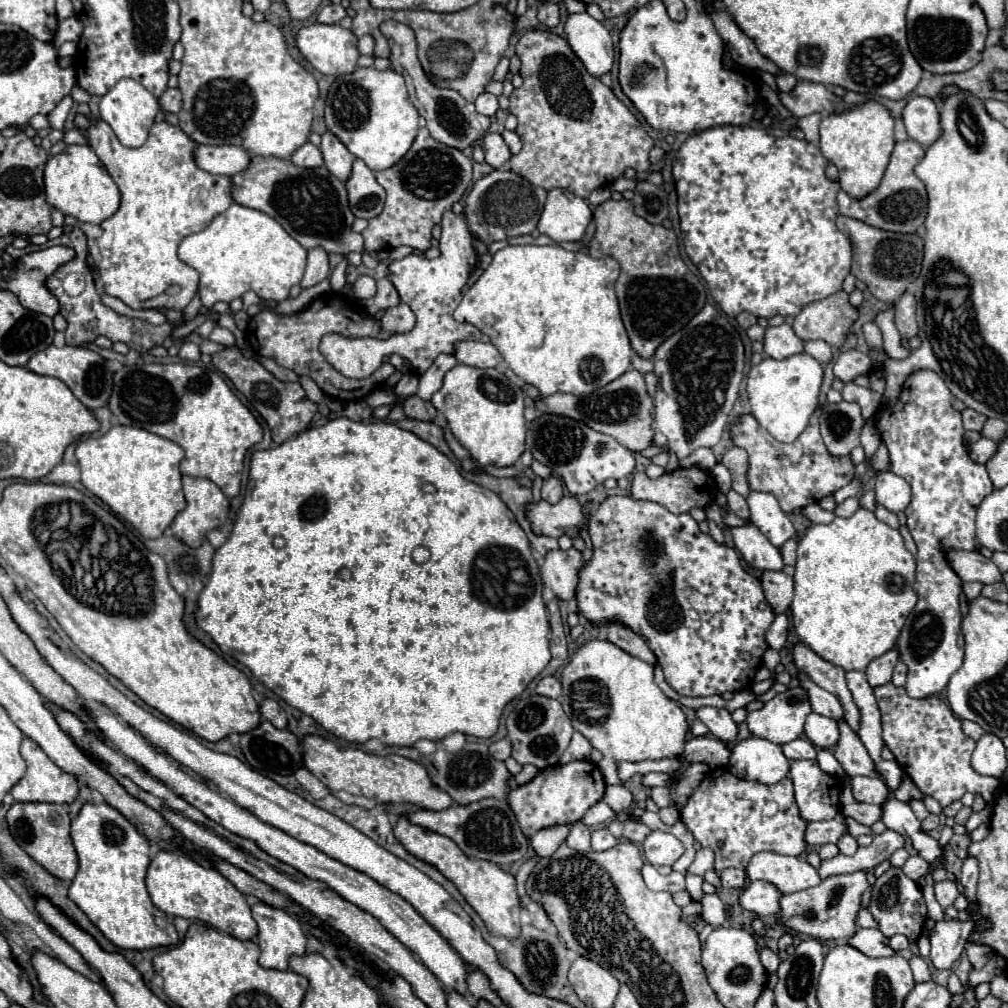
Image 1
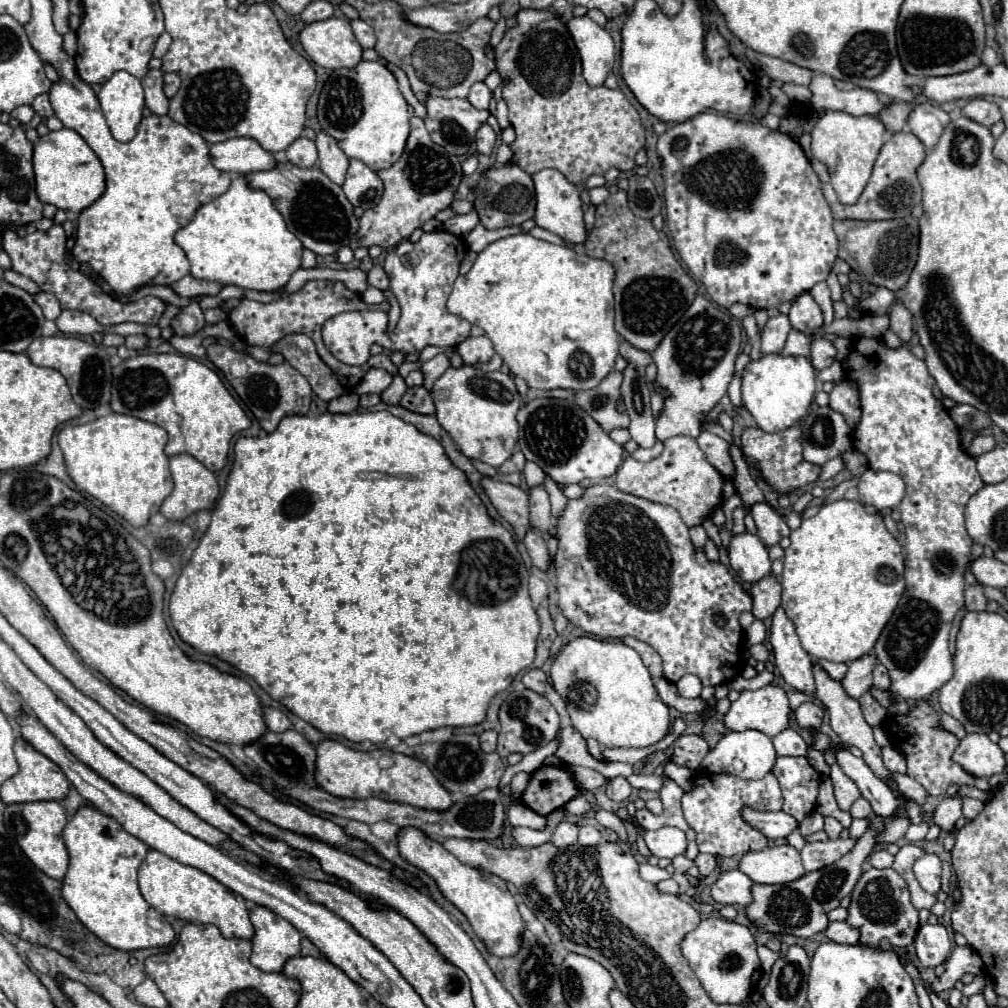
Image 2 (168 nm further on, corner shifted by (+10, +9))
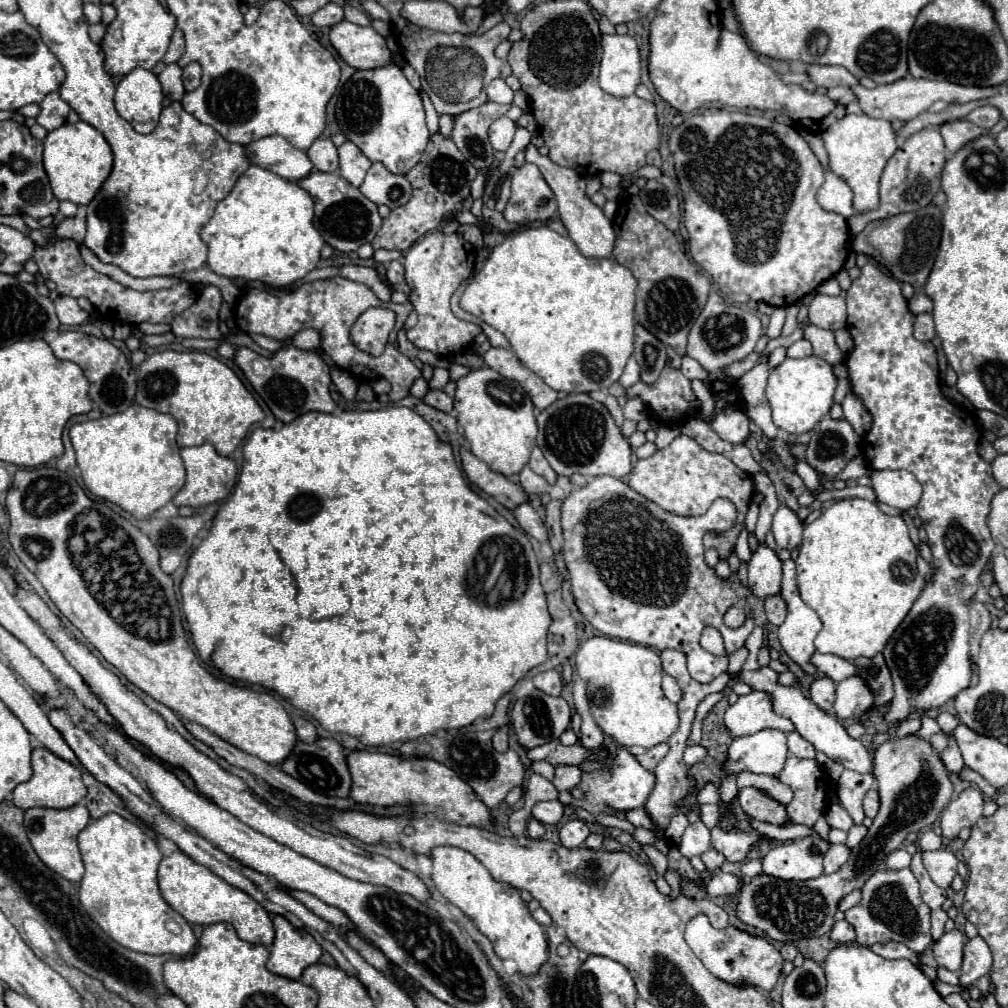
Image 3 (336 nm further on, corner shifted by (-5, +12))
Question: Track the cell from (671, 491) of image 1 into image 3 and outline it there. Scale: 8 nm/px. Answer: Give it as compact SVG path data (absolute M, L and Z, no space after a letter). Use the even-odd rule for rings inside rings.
M678 435L666 449L656 451L652 457L638 459L628 477L628 485L636 493L640 493L646 499L654 501L656 505L660 505L664 511L676 513L682 517L694 517L694 515L706 513L708 507L712 505L712 501L718 497L730 499L738 507L736 525L730 531L726 531L724 535L706 535L704 537L704 547L716 549L720 559L728 559L730 553L734 551L736 539L738 539L740 531L744 529L744 517L746 517L748 505L752 501L752 493L754 493L754 481L752 481L750 473L738 469L724 455L704 451L692 437L686 437L686 435Z

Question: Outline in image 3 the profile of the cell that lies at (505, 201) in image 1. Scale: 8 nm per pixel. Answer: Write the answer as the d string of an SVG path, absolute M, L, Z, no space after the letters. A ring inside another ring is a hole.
M526 163L512 173L512 195L504 209L504 219L510 223L530 223L556 215L556 199L540 169Z

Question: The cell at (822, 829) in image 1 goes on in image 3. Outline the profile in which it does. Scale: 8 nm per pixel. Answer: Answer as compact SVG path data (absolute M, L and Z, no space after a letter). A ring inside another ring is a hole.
M752 787L740 789L736 793L736 801L750 817L754 817L758 821L766 821L766 823L772 823L772 825L782 825L788 819L784 807L778 801L762 795L758 789L752 789Z

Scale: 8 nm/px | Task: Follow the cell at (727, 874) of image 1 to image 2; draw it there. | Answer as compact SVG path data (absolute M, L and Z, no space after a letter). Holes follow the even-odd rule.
M699 854L699 856L695 858L695 864L697 864L701 876L709 876L709 874L717 868L717 860L715 860L715 856L711 856L711 854Z

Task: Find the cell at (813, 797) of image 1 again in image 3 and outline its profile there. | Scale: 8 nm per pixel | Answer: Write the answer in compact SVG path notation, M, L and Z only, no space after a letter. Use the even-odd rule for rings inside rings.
M790 755L776 779L788 785L794 793L792 801L786 805L788 823L802 823L812 827L816 819L824 813L828 803L826 771L814 759L806 761Z

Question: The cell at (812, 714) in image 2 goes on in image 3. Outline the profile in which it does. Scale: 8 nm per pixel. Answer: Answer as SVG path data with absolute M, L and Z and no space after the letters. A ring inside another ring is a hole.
M816 677L816 681L810 685L810 699L824 709L826 713L832 713L832 705L834 705L834 691L836 691L836 683L830 677Z

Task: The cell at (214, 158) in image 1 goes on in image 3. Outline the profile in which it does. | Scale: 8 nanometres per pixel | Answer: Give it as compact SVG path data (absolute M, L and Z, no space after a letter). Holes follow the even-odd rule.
M270 135L270 137L250 143L248 157L254 165L274 171L276 175L290 179L290 181L300 181L300 179L308 177L314 169L308 155L304 151L296 149L294 145L290 145L280 135Z

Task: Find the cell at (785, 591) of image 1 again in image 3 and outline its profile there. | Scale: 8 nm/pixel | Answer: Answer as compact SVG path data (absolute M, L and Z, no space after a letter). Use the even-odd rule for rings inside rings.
M774 595L774 597L768 597L768 601L764 603L764 609L766 609L766 617L768 617L768 623L780 627L784 623L784 617L786 617L786 603L780 595Z

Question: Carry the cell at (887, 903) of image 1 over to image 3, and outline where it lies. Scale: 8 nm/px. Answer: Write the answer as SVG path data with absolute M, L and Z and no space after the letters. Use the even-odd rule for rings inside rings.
M910 869L876 871L862 887L862 901L846 911L844 917L856 931L860 945L874 945L882 941L904 943L916 953L922 953L930 943L930 909L920 899L920 889Z

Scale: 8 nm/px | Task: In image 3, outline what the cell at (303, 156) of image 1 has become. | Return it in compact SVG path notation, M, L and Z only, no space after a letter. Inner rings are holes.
M318 137L306 153L318 171L338 171L338 149L328 137Z

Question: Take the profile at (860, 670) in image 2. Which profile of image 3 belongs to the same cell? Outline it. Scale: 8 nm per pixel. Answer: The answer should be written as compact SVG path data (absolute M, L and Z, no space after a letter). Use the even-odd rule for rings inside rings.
M854 675L838 683L834 711L840 721L858 719L870 707L872 707L872 691L864 685L860 677Z

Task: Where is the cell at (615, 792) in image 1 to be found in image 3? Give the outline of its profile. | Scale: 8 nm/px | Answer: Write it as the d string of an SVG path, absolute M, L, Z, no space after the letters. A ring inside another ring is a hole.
M618 747L610 777L600 787L600 799L614 811L632 811L644 807L654 783L654 773L644 769L628 749Z

